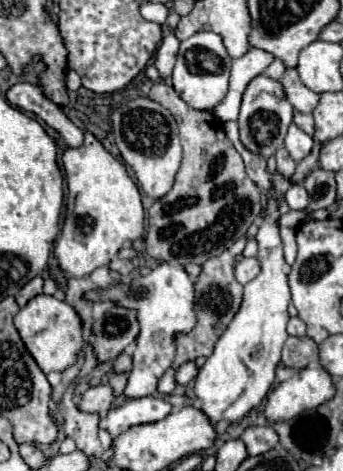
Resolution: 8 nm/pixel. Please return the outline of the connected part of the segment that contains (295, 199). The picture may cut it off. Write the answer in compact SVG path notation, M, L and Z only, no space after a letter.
M292 184L286 192L286 202L290 210L304 210L308 206L308 192L302 184Z

